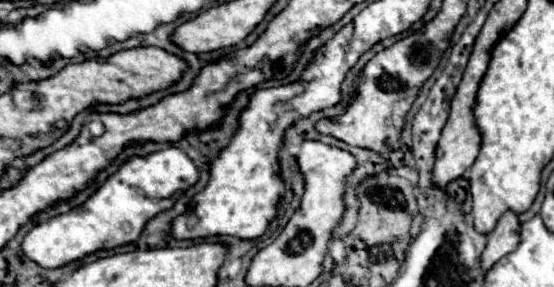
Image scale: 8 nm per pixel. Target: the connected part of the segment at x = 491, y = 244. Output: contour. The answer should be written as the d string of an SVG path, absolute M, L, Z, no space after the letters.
M507 211L497 223L497 227L487 235L487 247L481 255L481 269L489 271L503 255L513 251L519 243L519 219L515 213Z

